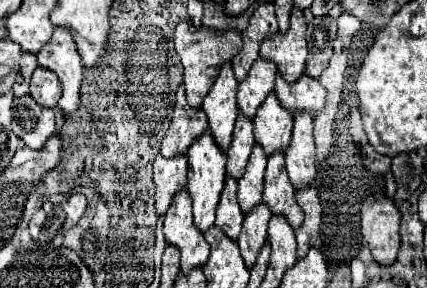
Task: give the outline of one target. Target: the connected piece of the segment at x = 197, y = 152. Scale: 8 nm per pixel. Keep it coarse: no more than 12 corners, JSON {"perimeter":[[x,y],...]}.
{"perimeter":[[205,130],[189,146],[187,192],[205,232],[225,184],[225,152]]}

